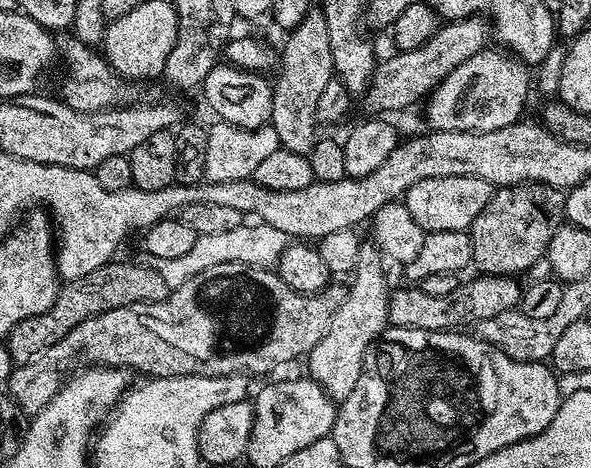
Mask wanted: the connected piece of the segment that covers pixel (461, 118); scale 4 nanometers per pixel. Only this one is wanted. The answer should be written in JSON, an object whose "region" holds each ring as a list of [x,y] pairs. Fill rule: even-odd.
{"region":[[[498,47],[480,50],[472,59],[464,59],[435,87],[426,105],[426,121],[433,132],[464,131],[487,133],[523,120],[526,100],[532,93],[532,73],[526,62]]]}

